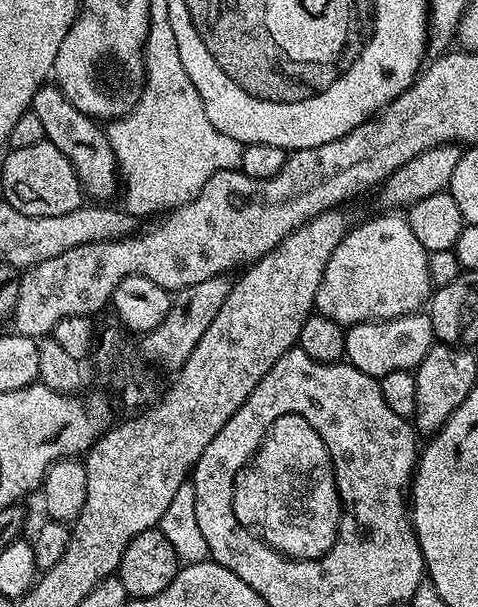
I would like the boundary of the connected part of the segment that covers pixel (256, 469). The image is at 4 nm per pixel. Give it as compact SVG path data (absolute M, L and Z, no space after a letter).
M285 414L273 422L265 434L255 458L237 474L233 486L233 514L241 526L255 533L270 548L292 560L320 560L333 546L339 533L339 491L329 450L321 442L321 434L297 414Z

